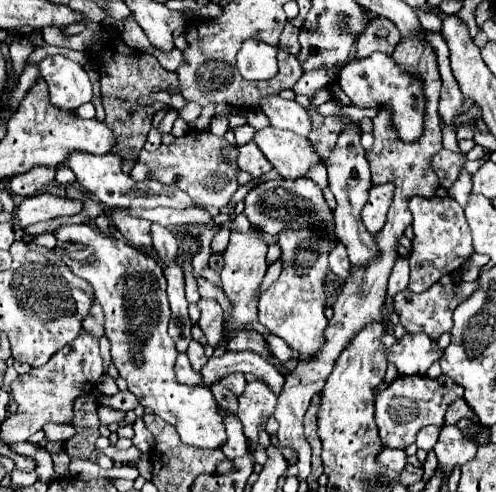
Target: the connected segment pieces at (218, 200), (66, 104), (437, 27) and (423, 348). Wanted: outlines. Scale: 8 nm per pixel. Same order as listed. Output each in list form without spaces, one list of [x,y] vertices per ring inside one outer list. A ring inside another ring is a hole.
[[[188,131],[184,137],[176,139],[172,145],[160,145],[156,151],[140,151],[140,159],[132,169],[134,181],[144,179],[156,179],[164,185],[174,185],[182,191],[186,191],[192,201],[198,205],[212,205],[212,207],[226,207],[238,189],[236,183],[236,147],[230,145],[230,159],[222,159],[222,147],[228,147],[228,143],[222,137],[216,137],[212,133],[204,131]]]
[[[62,55],[44,57],[36,63],[38,79],[46,81],[50,105],[60,111],[74,113],[80,105],[92,99],[90,79],[80,63],[74,63]]]
[[[414,9],[414,11],[418,15],[420,24],[425,30],[431,30],[436,32],[439,32],[441,30],[442,20],[440,17],[429,12],[426,13],[420,9]]]
[[[406,333],[392,347],[384,349],[384,353],[386,361],[396,367],[398,375],[424,375],[426,369],[444,355],[436,341],[424,337],[424,333]]]

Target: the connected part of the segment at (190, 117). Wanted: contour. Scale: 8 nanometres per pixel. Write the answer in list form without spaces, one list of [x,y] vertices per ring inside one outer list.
[[[186,103],[180,111],[178,111],[178,117],[182,117],[186,123],[192,123],[198,115],[200,115],[202,107],[198,103]]]

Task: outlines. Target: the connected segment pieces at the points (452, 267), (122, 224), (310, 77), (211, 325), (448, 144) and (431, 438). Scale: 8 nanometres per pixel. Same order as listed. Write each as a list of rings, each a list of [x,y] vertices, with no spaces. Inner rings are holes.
[[[412,197],[408,201],[408,209],[412,213],[414,229],[408,289],[422,293],[440,281],[442,275],[454,273],[468,263],[470,255],[474,253],[472,233],[466,223],[464,209],[452,197]]]
[[[112,211],[110,219],[116,225],[116,229],[124,235],[128,245],[132,245],[136,249],[152,247],[152,237],[150,237],[150,225],[152,223],[150,221],[130,217],[126,211]]]
[[[318,67],[318,69],[312,69],[312,71],[306,71],[306,75],[294,85],[294,91],[296,95],[306,95],[308,99],[324,85],[330,85],[332,81],[332,73],[330,69],[324,69],[324,67]]]
[[[200,299],[198,301],[198,309],[200,309],[200,321],[198,321],[198,325],[204,331],[208,343],[212,347],[216,347],[218,341],[220,341],[220,337],[222,337],[222,331],[224,331],[224,327],[222,327],[224,311],[218,305],[218,301],[214,301],[214,299]]]
[[[442,121],[442,147],[454,153],[460,153],[458,143],[456,143],[456,129],[448,127],[444,121]]]
[[[428,425],[428,427],[420,429],[418,439],[416,439],[416,445],[418,445],[420,449],[424,449],[424,451],[430,451],[430,449],[436,445],[438,435],[440,435],[440,429],[434,427],[434,425]]]

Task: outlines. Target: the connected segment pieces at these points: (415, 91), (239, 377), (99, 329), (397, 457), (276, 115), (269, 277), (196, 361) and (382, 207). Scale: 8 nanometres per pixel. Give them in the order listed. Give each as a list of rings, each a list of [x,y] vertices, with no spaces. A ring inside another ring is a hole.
[[[372,53],[364,61],[352,61],[348,63],[340,75],[338,75],[340,89],[352,99],[352,103],[360,109],[368,107],[378,107],[378,109],[388,109],[392,113],[392,123],[396,125],[396,131],[402,141],[412,143],[420,137],[424,129],[424,95],[422,95],[422,85],[416,77],[410,73],[404,73],[402,69],[396,69],[396,63],[392,57],[384,53]]]
[[[232,373],[228,377],[222,377],[220,383],[226,385],[234,395],[240,395],[244,391],[244,387],[246,387],[246,379],[244,379],[242,373]]]
[[[98,301],[92,303],[88,317],[84,317],[84,321],[82,321],[82,327],[88,329],[88,333],[92,333],[92,335],[102,337],[102,333],[104,333],[104,313],[102,313],[102,307],[100,307]]]
[[[382,449],[380,453],[380,465],[388,467],[388,469],[396,469],[396,471],[402,471],[406,467],[406,453],[404,449]]]
[[[272,95],[272,97],[260,99],[258,107],[264,111],[264,115],[270,119],[274,127],[290,129],[304,137],[310,133],[308,111],[300,107],[296,101],[288,101],[288,99],[282,99],[280,95]]]
[[[276,261],[276,263],[272,263],[272,265],[268,267],[268,271],[266,271],[266,275],[264,275],[264,281],[262,281],[262,285],[260,285],[260,293],[264,293],[264,291],[278,279],[278,275],[280,275],[280,261]]]
[[[190,341],[186,355],[188,355],[194,371],[200,371],[206,365],[206,361],[208,361],[208,357],[204,355],[204,347],[198,341]]]
[[[374,185],[370,189],[370,197],[368,203],[364,205],[360,219],[364,223],[364,227],[368,229],[368,233],[378,233],[384,223],[386,223],[386,213],[388,213],[388,205],[392,203],[392,185]]]

